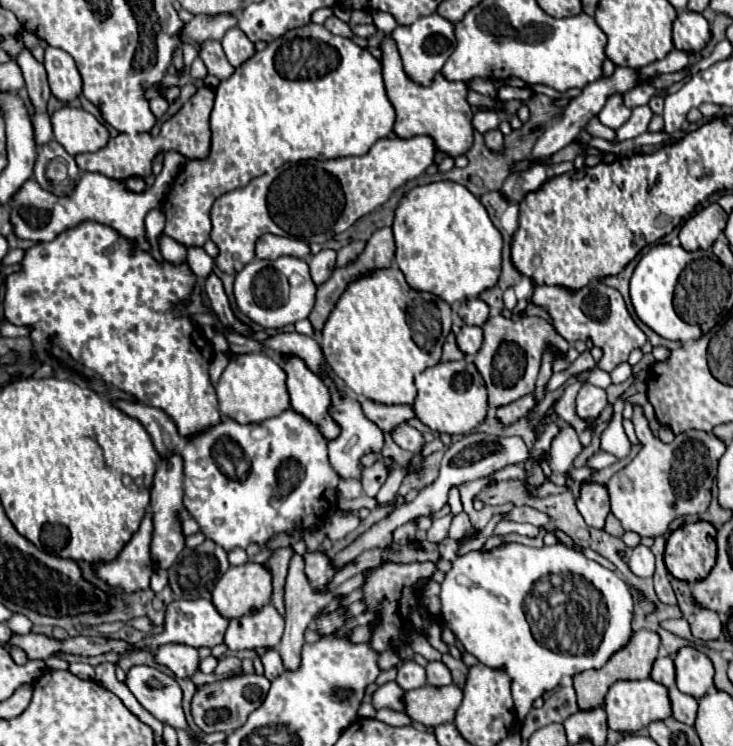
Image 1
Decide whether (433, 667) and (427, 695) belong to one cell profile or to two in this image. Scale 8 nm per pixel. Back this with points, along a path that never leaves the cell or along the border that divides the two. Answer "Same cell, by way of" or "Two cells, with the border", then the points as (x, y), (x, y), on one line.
Two cells, with the border (427, 683), (437, 687), (447, 686), (453, 683)

